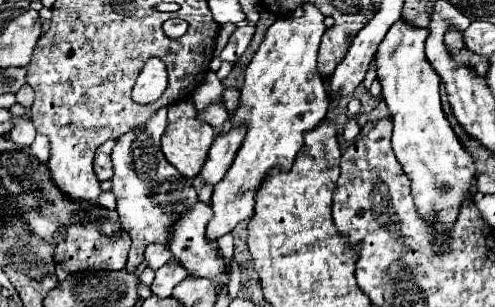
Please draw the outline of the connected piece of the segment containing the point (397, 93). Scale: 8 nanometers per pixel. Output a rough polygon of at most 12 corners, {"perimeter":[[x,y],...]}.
{"perimeter":[[397,20],[377,76],[417,214],[449,248],[475,164],[427,34]]}

